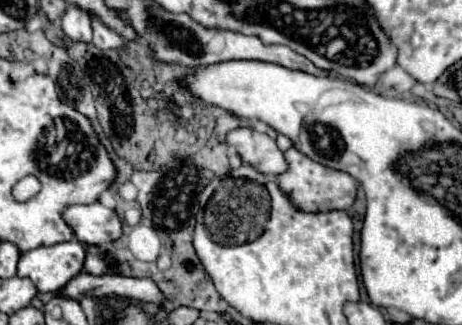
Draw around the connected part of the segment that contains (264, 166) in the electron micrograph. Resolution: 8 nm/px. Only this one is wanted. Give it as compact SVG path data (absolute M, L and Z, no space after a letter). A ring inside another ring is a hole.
M237 128L229 132L227 142L237 146L243 162L249 162L267 176L279 176L289 168L285 154L267 134L261 134L251 128Z

